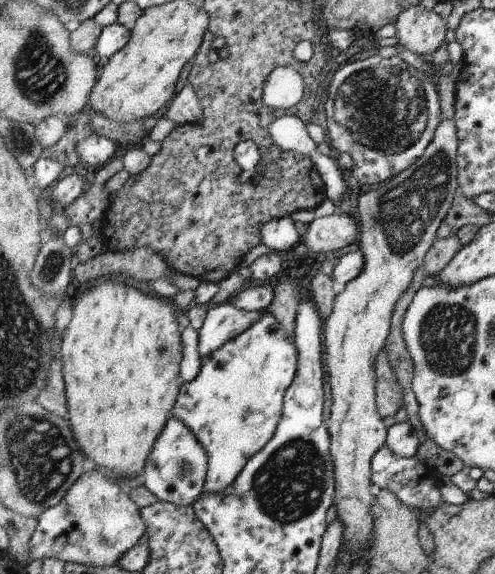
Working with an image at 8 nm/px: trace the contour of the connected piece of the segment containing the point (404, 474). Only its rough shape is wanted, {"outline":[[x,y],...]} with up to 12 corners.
{"outline":[[388,443],[372,459],[372,482],[422,513],[442,506],[436,474]]}

